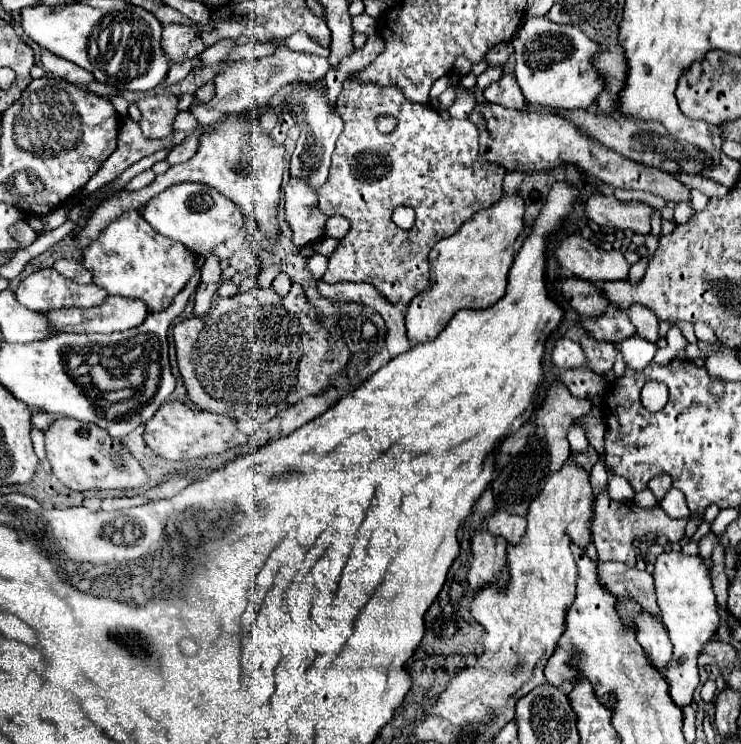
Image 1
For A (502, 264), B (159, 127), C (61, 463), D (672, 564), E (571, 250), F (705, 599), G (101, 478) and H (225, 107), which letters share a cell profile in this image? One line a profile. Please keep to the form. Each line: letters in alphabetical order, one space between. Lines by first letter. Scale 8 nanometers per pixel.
A
B
C G
D F
E
H

